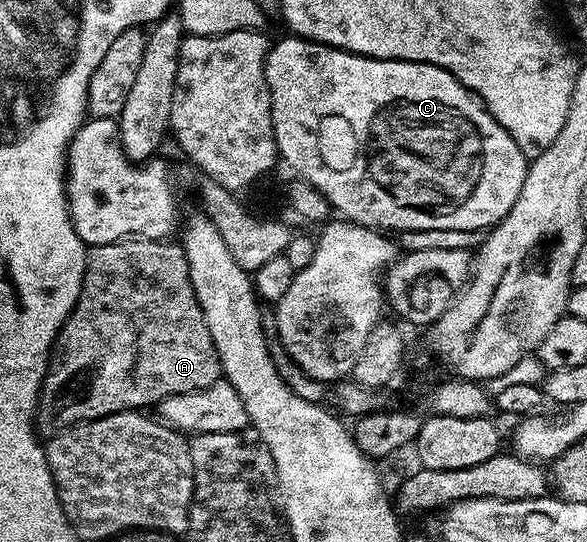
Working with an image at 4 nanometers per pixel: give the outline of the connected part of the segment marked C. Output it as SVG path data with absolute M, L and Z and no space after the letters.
M287 35L287 40L274 40L270 53L266 55L266 81L270 91L272 110L272 130L278 147L278 155L294 172L299 172L305 183L322 193L339 217L351 224L359 224L375 230L395 228L398 234L412 230L486 230L499 223L508 214L524 186L528 157L516 146L516 142L492 118L486 105L465 88L451 72L435 64L417 64L411 60L374 60L371 56L358 56L355 52L345 52L343 48L332 48L328 44L318 44L314 40L304 40L300 36Z

